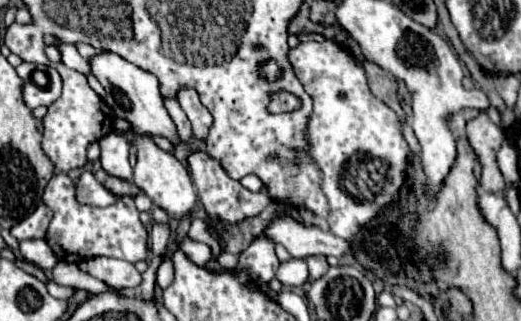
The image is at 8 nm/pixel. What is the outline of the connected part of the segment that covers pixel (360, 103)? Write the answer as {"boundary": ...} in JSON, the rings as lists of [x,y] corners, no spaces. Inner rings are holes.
{"boundary":[[[302,42],[288,54],[296,78],[310,94],[314,108],[306,126],[308,138],[308,154],[322,172],[322,184],[330,206],[328,224],[330,232],[350,238],[356,236],[366,224],[370,224],[380,212],[384,212],[394,200],[402,198],[402,186],[406,178],[406,168],[410,164],[410,146],[402,136],[402,120],[398,114],[388,108],[382,100],[372,96],[366,80],[366,72],[356,60],[336,42]],[[356,152],[364,152],[372,158],[380,158],[388,168],[388,182],[384,190],[376,194],[372,202],[352,198],[348,192],[340,188],[340,174],[344,172],[344,164]]]}

